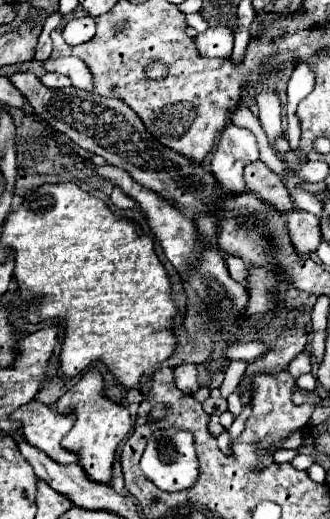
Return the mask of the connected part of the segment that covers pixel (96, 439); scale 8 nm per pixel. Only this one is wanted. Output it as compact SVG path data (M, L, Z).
M97 369L87 371L55 405L55 411L61 415L67 415L69 411L75 415L73 429L63 437L61 445L63 449L75 453L79 457L79 465L87 473L87 477L95 483L109 483L113 477L113 459L117 445L123 441L123 437L131 431L131 415L125 407L109 401L103 397L103 377Z

